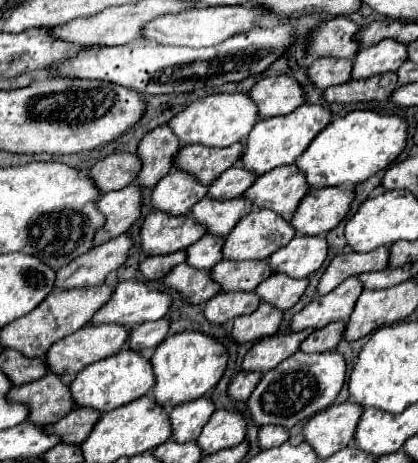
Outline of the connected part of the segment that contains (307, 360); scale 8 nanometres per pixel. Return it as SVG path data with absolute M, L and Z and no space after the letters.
M295 352L289 360L283 360L277 368L269 370L257 388L253 390L249 404L249 414L255 424L277 424L291 430L295 424L311 418L313 414L325 410L341 392L347 374L347 360L339 352L321 352L305 354Z

